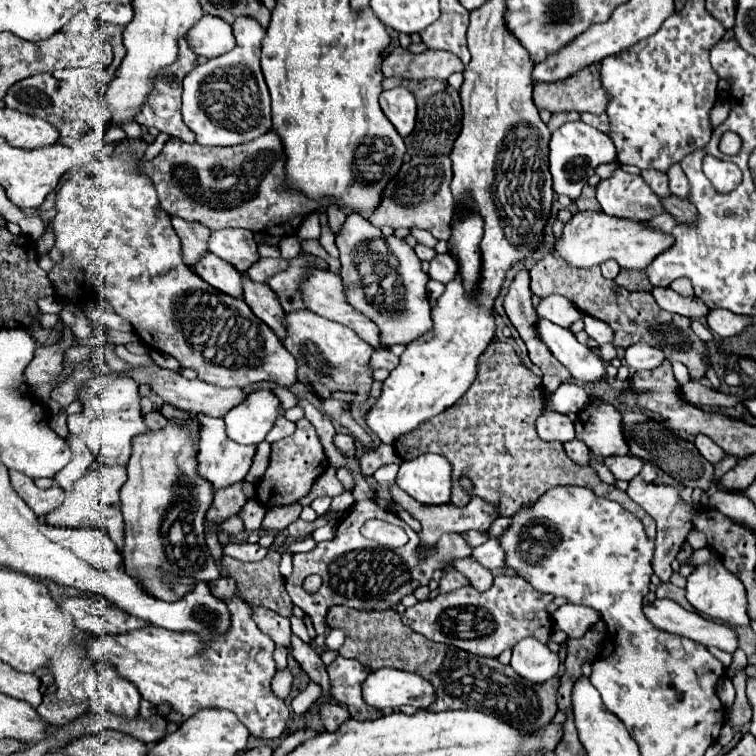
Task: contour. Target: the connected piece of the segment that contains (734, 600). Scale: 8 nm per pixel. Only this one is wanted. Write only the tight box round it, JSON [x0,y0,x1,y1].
[686,560,750,626]

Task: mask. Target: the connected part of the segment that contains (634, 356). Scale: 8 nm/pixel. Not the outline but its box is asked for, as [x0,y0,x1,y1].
[624,342,666,372]

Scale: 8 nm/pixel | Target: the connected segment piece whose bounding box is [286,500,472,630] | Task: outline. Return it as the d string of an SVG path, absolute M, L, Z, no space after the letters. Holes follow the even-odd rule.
M360 500L360 502L354 502L352 508L344 512L344 516L338 522L336 536L332 540L318 542L316 548L306 554L294 554L294 570L286 578L286 588L292 602L310 616L314 630L320 630L320 614L328 614L330 606L348 604L358 610L392 608L404 596L412 594L418 586L428 586L428 582L432 580L432 572L436 568L446 568L448 558L466 558L472 554L472 548L466 544L462 536L446 534L434 544L432 552L426 558L422 558L418 554L422 540L408 524L404 524L404 530L410 536L408 544L402 548L384 548L360 534L362 524L370 518L400 520L392 510L380 508L376 500ZM308 574L318 574L324 580L324 586L320 586L316 594L308 594L302 590L302 582Z

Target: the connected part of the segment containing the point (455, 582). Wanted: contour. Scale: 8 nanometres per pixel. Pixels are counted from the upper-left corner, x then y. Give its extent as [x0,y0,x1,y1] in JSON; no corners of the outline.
[438,570,468,592]

